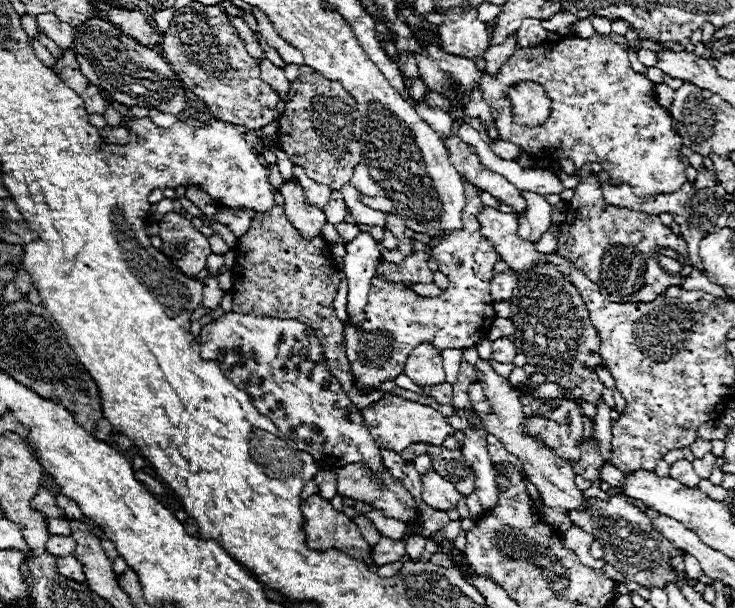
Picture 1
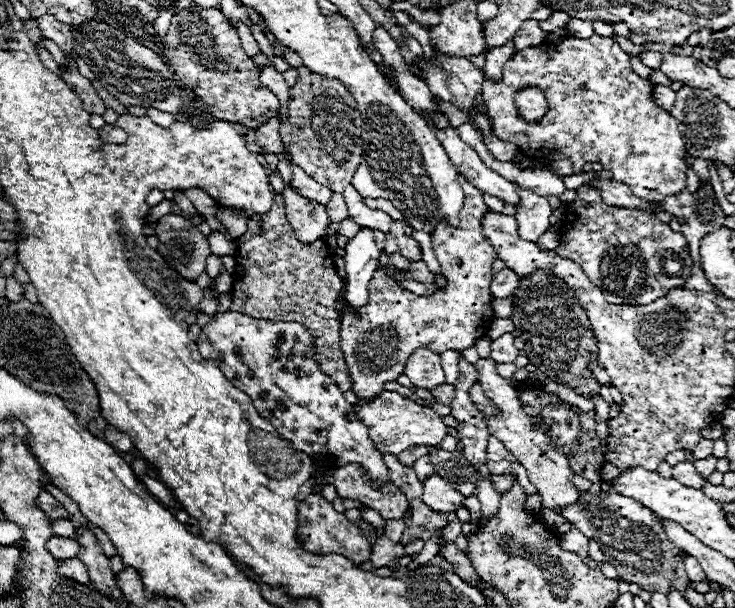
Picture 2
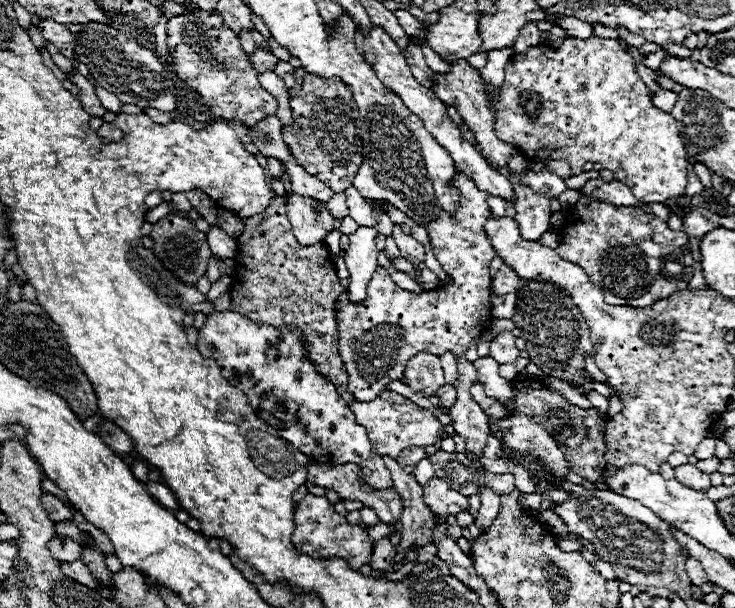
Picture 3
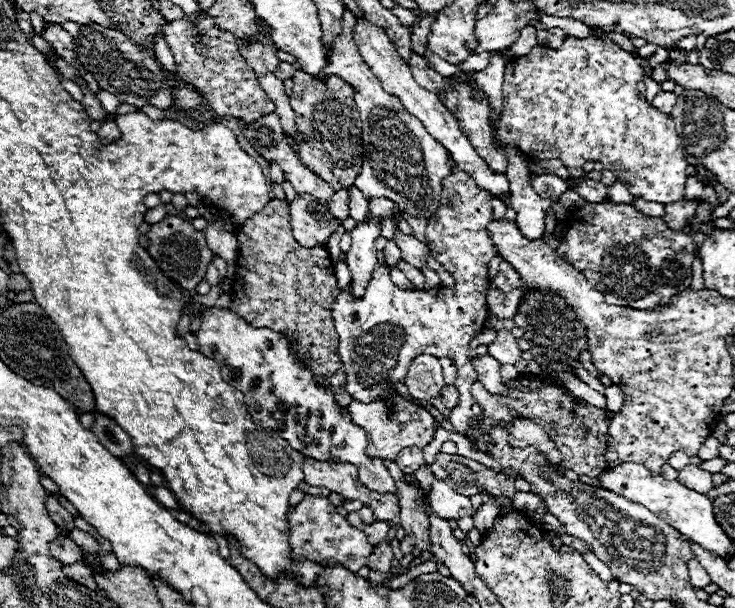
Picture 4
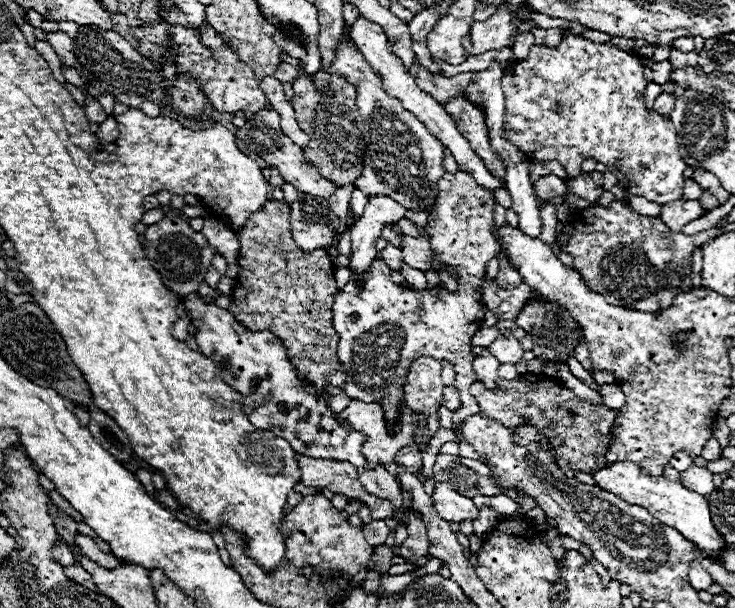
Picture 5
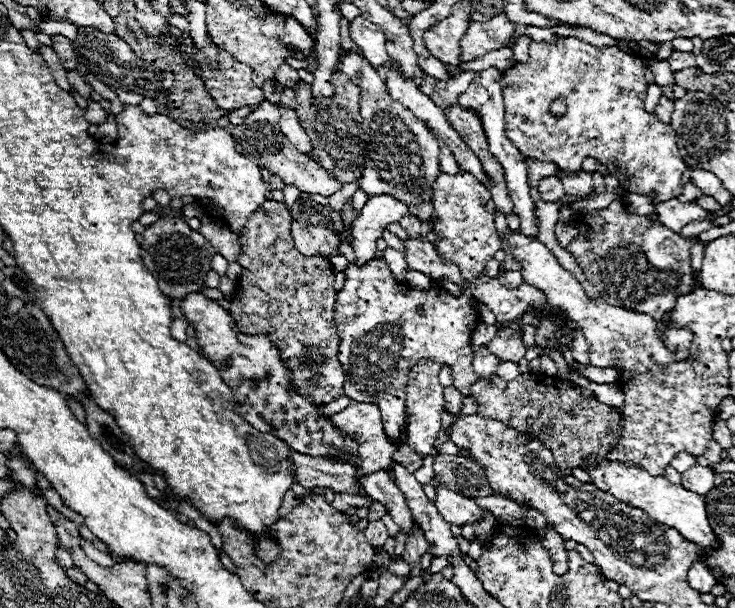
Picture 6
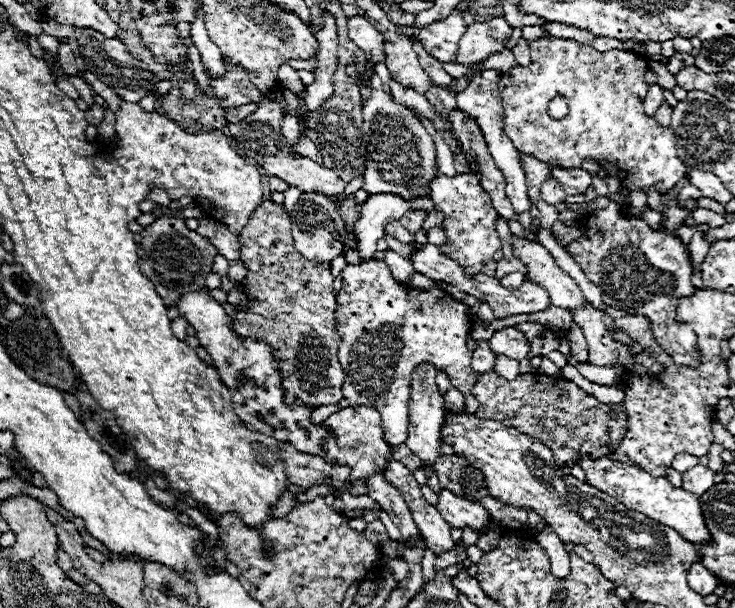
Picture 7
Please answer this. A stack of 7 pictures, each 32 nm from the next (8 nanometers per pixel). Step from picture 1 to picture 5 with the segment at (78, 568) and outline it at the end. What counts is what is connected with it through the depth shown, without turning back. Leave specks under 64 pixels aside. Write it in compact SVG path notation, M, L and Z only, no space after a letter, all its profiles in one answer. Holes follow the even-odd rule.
M74 564L74 566L70 566L70 568L64 568L64 574L66 574L66 576L70 576L74 582L82 584L84 588L98 592L98 586L92 582L92 578L88 576L88 572L86 572L80 564Z

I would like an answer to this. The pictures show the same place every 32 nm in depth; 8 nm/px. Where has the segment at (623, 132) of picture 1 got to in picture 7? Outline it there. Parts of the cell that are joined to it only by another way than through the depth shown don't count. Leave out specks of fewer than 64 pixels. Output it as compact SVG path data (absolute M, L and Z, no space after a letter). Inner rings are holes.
M538 38L530 40L530 66L514 66L508 74L502 74L498 82L502 106L504 106L504 132L512 140L518 152L530 154L542 162L556 160L564 168L580 168L584 160L592 158L602 168L606 168L608 176L618 178L620 184L628 190L648 190L652 184L660 188L660 192L670 190L684 174L686 166L678 160L676 138L672 128L660 128L658 122L644 114L642 102L650 90L646 84L648 60L624 50L608 50L598 52L592 46L580 46L572 40L562 38ZM554 96L564 96L568 100L568 116L562 120L554 120L548 116L548 102Z

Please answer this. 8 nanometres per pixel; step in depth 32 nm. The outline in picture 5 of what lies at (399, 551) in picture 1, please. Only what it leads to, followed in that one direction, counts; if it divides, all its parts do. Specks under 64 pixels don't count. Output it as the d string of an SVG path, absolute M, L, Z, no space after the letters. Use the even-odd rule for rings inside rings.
M384 544L382 546L375 547L374 558L370 560L370 570L376 570L380 574L388 572L390 564L392 564L393 552Z

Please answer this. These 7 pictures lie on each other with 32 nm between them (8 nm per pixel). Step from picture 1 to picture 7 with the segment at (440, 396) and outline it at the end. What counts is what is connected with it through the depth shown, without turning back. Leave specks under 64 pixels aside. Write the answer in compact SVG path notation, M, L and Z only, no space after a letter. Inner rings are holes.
M450 388L450 390L444 394L444 406L446 406L448 410L452 410L454 414L466 412L466 410L464 410L464 396L462 396L456 388Z

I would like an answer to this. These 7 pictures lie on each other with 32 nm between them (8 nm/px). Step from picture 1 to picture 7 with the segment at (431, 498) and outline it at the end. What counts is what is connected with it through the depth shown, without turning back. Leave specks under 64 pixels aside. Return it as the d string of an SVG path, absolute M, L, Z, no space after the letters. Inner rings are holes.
M442 490L438 496L438 512L452 528L470 528L474 532L482 530L492 518L488 510L476 502L468 502L464 498L456 498L450 490Z

